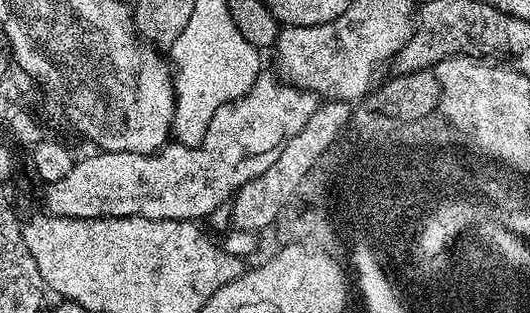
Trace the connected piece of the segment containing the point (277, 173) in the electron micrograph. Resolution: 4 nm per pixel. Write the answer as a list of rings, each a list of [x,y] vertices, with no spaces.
[[[324,101],[317,106],[316,112],[302,125],[302,129],[291,139],[284,149],[284,154],[278,153],[278,161],[266,169],[254,181],[242,185],[236,190],[235,195],[230,200],[230,223],[238,230],[253,231],[255,233],[267,232],[269,219],[277,216],[278,211],[290,197],[297,180],[307,172],[309,164],[312,163],[320,151],[335,144],[341,137],[340,130],[344,126],[349,126],[354,115],[354,107],[348,101]]]

